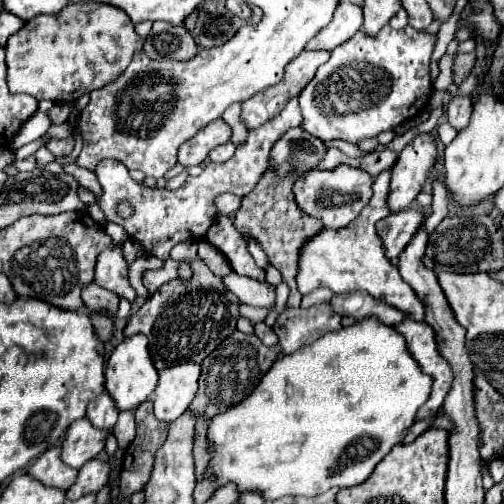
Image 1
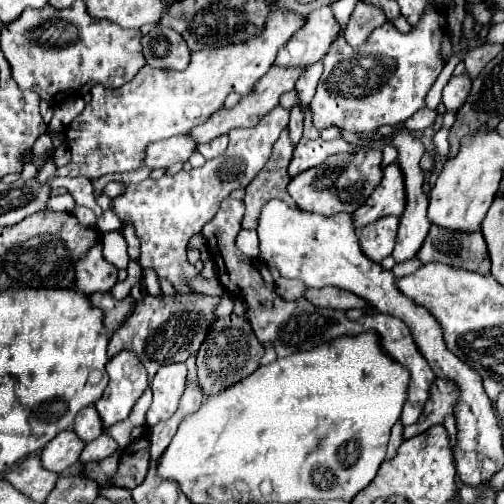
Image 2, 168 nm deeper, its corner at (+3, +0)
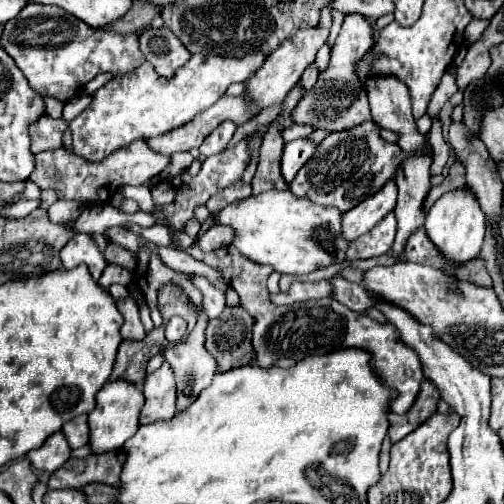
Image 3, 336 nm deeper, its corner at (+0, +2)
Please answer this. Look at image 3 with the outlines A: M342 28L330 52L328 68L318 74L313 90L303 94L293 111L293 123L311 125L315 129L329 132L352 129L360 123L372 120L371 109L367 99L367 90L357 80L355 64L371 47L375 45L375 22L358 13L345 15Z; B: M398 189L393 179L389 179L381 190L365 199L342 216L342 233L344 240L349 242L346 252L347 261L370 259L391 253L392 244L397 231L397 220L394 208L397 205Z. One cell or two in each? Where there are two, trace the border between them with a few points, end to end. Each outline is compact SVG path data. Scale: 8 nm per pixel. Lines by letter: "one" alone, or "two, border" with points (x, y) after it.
A: one
B: two, border (392, 212), (390, 211), (386, 214), (370, 230), (349, 242)

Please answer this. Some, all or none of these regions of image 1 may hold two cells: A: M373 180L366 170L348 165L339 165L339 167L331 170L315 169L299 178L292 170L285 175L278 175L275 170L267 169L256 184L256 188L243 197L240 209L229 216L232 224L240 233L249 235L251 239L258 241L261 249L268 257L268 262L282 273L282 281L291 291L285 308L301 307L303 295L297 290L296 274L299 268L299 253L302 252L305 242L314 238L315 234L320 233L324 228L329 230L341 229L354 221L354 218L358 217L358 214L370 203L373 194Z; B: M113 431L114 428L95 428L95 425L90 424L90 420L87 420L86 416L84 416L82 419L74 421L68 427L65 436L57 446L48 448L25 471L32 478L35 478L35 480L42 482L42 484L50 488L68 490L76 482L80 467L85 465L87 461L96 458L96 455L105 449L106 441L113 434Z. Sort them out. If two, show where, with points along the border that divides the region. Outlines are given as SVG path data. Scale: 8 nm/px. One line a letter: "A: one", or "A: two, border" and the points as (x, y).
A: two, border (297, 178), (292, 186), (295, 203), (306, 214), (314, 216), (325, 227)
B: two, border (60, 443), (62, 448), (61, 458), (77, 470)

